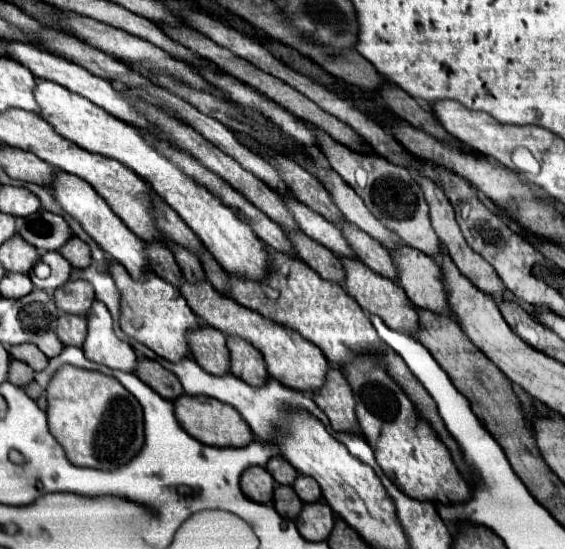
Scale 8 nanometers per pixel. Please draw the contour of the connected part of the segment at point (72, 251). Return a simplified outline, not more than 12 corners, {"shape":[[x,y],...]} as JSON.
{"shape":[[71,237],[59,253],[75,269],[91,265],[87,243]]}

